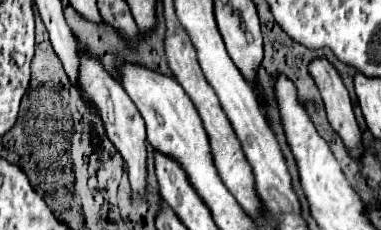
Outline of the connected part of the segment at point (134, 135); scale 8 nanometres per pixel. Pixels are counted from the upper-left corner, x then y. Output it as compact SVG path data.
M79 50L79 58L81 58L79 84L81 84L83 92L95 102L97 114L101 116L101 120L105 124L107 138L121 152L121 156L125 160L125 166L127 166L129 184L131 184L133 192L139 198L145 200L145 194L147 194L147 138L145 138L145 122L143 122L139 110L135 110L135 104L131 102L131 98L127 96L123 86L117 80L113 80L107 74L107 70L91 54Z

